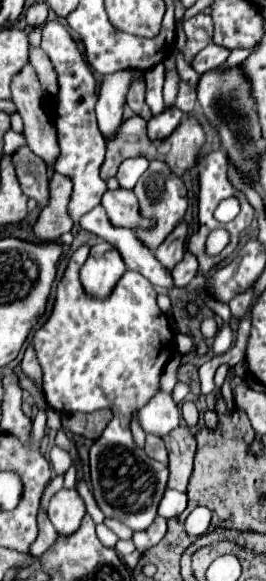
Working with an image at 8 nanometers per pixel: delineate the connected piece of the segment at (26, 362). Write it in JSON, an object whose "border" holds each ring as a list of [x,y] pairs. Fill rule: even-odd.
{"border":[[[28,346],[26,348],[20,366],[22,366],[24,374],[30,376],[40,386],[40,366],[38,366],[38,358],[36,358],[36,352],[34,352],[34,346]]]}

